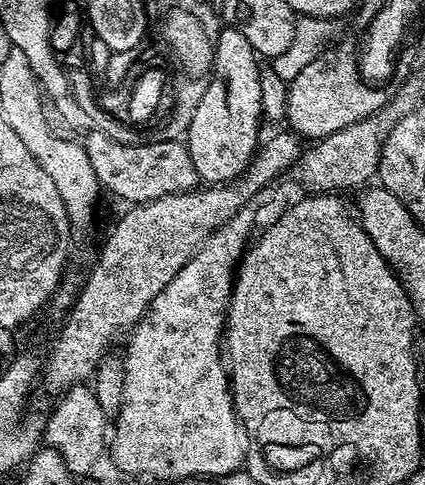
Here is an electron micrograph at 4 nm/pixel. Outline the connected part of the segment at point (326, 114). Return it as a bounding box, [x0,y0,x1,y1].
[282,50,378,142]

